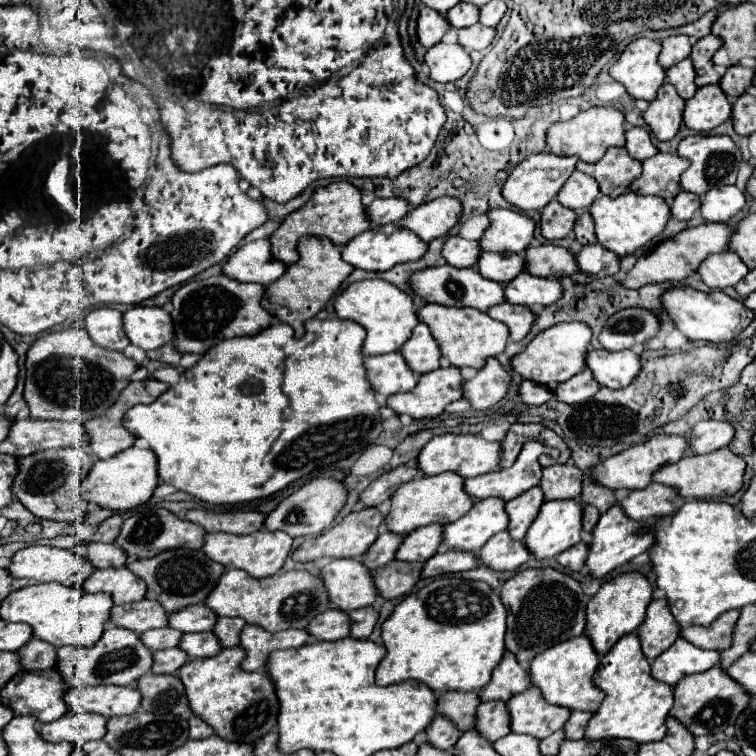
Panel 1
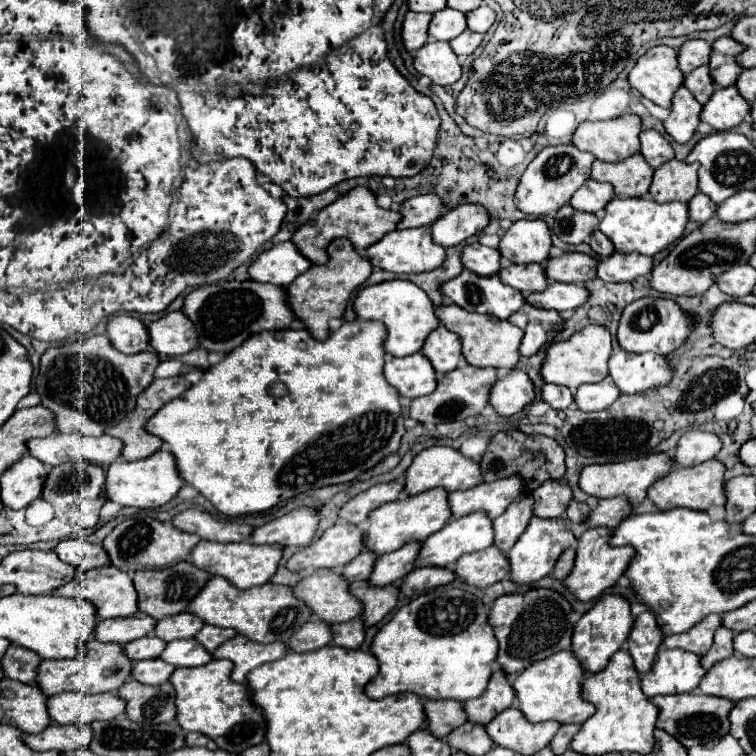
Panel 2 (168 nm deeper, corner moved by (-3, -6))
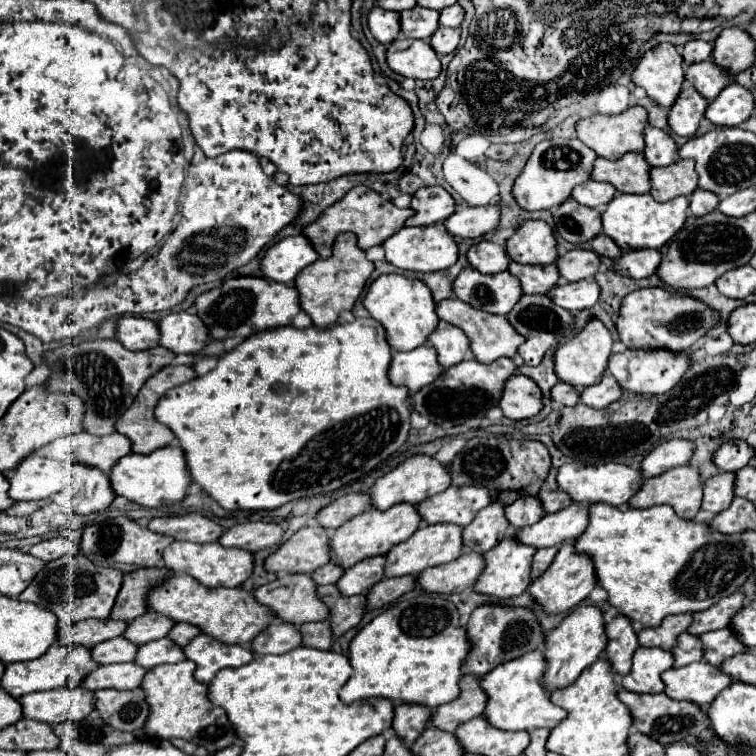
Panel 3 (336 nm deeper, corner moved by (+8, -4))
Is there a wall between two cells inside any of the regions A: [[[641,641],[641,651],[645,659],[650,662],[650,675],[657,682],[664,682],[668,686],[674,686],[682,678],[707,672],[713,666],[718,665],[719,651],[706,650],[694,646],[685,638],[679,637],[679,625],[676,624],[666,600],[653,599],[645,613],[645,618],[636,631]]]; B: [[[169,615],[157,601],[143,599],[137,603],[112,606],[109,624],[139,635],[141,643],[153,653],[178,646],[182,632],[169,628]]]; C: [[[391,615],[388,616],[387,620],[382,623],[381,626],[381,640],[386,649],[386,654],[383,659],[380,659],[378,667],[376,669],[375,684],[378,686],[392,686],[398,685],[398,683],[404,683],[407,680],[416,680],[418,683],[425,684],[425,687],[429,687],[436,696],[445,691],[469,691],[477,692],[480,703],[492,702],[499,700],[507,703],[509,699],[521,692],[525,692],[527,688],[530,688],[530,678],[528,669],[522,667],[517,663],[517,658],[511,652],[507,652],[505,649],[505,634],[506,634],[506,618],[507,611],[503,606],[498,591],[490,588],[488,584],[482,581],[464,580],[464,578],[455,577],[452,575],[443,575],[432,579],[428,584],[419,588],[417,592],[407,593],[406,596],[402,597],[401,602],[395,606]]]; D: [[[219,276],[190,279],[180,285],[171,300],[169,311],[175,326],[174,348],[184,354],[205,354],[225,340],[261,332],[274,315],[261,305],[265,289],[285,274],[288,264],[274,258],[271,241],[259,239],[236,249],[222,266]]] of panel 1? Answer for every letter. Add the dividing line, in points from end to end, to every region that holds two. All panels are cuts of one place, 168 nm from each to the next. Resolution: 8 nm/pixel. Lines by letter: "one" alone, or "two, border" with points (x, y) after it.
A: two, border (680, 637), (677, 637), (650, 663)
B: two, border (167, 625), (148, 629), (139, 635)
C: two, border (505, 650), (492, 669), (490, 679), (477, 692)
D: two, border (221, 273), (227, 274), (239, 281), (260, 283), (265, 287)

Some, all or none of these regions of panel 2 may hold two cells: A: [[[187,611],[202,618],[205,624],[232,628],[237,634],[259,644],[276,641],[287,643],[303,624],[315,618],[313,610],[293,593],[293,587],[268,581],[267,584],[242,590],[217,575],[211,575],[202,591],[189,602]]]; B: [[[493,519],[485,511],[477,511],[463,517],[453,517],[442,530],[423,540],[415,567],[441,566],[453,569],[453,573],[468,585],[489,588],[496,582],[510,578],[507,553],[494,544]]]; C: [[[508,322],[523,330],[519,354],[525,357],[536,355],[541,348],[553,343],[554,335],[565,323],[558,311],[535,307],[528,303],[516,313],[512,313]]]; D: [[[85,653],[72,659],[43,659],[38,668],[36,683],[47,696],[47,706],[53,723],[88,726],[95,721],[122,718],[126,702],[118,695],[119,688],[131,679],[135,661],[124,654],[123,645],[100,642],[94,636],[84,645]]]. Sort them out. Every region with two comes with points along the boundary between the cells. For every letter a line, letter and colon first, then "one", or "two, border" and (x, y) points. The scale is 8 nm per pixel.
A: one
B: two, border (493, 544), (482, 549), (464, 553), (452, 565), (453, 568)
C: one
D: two, border (117, 694), (111, 691), (88, 694), (67, 690), (47, 697)

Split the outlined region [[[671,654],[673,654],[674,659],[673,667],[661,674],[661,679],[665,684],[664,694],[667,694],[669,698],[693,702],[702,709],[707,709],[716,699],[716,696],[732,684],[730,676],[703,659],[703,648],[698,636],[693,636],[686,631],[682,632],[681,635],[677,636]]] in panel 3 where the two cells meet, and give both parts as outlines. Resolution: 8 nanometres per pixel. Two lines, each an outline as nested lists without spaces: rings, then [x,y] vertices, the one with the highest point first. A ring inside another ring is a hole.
[[[682,632],[677,636],[676,643],[671,649],[673,654],[673,667],[680,668],[687,666],[693,662],[698,662],[703,659],[703,648],[698,636],[693,636],[688,632]]]
[[[704,659],[698,662],[687,664],[680,668],[671,667],[661,674],[661,679],[665,684],[664,694],[675,700],[693,702],[702,709],[707,709],[716,696],[725,688],[732,684],[732,678],[722,672],[717,666],[712,666]]]

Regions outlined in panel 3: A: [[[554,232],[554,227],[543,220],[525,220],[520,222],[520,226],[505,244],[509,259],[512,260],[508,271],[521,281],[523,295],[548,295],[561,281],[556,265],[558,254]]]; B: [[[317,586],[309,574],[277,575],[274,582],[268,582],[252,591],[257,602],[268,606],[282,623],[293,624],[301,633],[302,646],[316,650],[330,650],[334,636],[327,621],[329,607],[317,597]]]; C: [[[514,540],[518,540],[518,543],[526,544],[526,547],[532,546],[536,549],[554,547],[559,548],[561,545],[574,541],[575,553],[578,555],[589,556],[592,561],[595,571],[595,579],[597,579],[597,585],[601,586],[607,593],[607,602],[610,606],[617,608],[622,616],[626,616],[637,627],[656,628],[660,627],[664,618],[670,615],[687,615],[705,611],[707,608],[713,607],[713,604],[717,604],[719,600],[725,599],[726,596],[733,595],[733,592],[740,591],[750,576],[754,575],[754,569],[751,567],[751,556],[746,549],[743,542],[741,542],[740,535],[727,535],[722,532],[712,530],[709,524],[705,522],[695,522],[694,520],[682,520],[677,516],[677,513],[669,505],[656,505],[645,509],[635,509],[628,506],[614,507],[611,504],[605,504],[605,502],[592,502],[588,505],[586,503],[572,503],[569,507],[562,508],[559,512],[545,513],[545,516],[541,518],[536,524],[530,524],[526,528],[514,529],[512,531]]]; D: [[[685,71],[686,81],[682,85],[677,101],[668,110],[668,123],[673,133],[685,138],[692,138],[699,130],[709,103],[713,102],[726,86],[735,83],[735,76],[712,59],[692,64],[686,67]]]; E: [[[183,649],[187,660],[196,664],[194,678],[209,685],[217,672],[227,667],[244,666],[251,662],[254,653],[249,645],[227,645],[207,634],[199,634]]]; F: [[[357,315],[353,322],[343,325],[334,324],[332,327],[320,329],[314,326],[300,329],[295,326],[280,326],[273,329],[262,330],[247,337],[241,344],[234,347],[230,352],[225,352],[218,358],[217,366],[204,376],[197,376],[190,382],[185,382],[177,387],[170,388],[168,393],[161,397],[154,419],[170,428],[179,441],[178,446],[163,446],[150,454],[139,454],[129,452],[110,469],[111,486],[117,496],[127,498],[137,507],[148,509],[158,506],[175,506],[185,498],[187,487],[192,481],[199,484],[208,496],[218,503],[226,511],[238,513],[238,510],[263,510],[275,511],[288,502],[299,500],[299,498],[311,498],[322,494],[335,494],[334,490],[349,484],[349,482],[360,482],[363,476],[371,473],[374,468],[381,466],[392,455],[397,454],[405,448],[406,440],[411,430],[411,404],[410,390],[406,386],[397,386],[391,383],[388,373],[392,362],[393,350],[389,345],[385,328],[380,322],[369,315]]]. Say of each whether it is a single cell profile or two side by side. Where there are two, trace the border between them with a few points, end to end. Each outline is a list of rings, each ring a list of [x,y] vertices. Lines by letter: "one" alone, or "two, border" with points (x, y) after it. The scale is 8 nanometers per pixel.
A: two, border (512, 262), (517, 261), (526, 264), (555, 263)
B: two, border (326, 619), (308, 621), (298, 627)
C: two, border (588, 505), (588, 522), (581, 533), (573, 540)
D: two, border (686, 81), (698, 91), (709, 102)
E: one
F: two, border (180, 445), (186, 463), (192, 480)

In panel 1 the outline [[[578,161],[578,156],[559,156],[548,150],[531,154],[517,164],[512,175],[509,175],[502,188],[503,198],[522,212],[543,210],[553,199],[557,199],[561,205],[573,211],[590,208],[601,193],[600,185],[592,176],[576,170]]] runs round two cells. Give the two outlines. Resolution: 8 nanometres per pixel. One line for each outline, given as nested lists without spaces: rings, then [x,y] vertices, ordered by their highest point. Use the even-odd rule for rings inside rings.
[[[548,150],[531,154],[513,169],[512,175],[502,188],[502,195],[509,204],[518,211],[543,210],[551,200],[556,199],[557,193],[564,188],[567,179],[576,171],[576,165],[580,161],[578,156],[559,156]]]
[[[576,170],[567,179],[564,188],[557,193],[557,201],[571,210],[590,208],[601,193],[600,185],[595,178]]]

